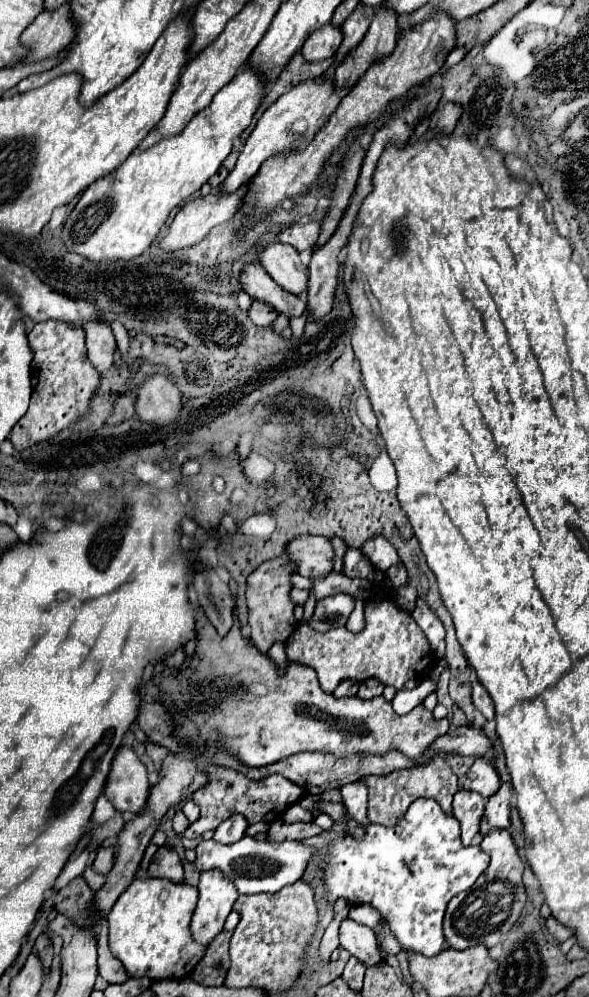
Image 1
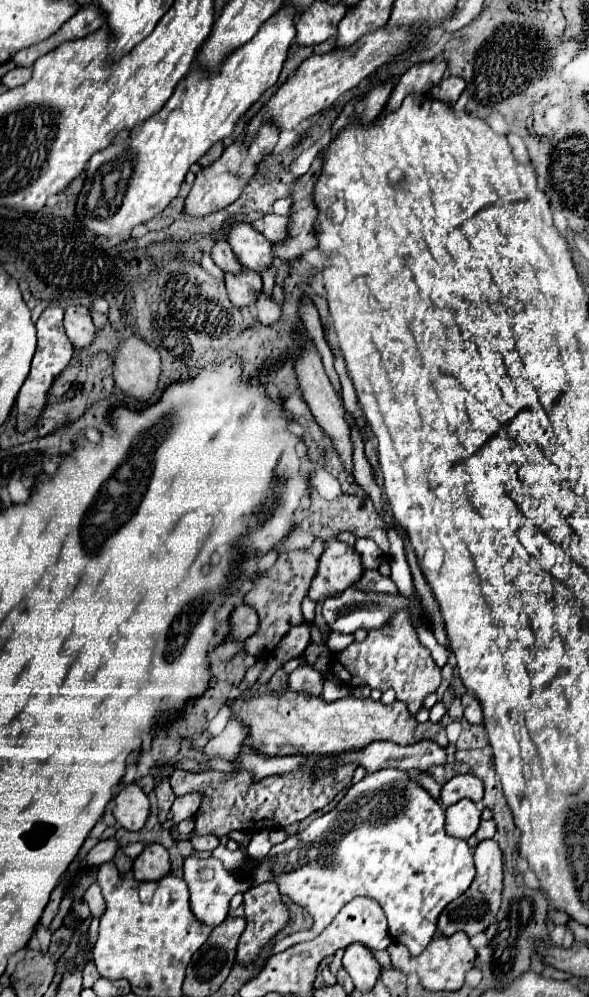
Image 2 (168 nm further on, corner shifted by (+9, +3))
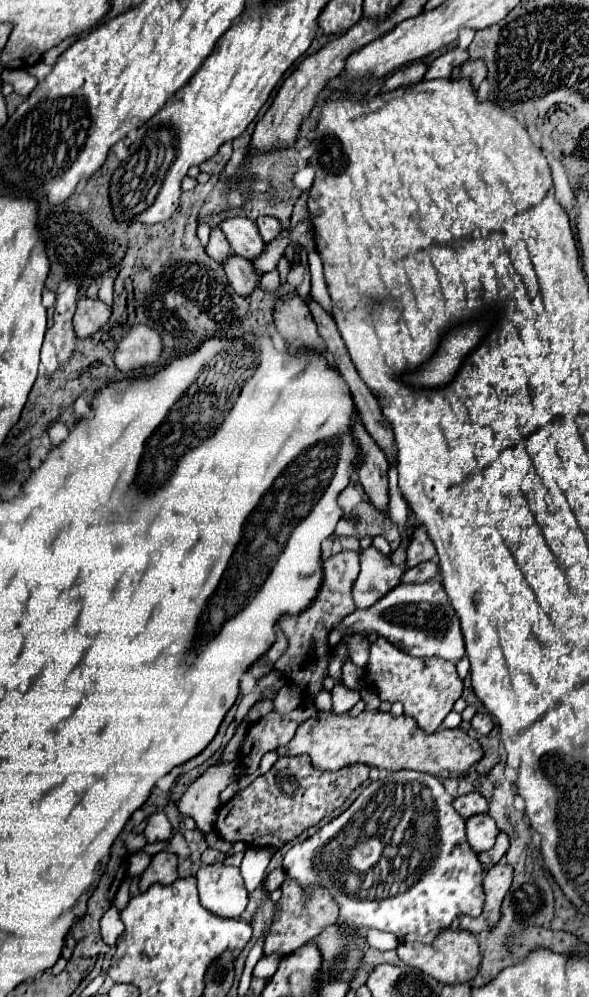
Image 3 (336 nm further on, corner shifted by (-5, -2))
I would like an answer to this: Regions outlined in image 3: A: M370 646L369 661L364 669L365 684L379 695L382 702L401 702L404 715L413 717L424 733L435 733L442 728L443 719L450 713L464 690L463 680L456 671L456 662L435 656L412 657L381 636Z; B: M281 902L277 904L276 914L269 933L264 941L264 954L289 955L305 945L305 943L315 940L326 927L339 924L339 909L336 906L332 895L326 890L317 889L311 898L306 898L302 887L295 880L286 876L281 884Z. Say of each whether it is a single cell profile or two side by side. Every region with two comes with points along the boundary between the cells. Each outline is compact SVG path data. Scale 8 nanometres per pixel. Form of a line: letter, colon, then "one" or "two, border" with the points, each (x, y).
A: one
B: one

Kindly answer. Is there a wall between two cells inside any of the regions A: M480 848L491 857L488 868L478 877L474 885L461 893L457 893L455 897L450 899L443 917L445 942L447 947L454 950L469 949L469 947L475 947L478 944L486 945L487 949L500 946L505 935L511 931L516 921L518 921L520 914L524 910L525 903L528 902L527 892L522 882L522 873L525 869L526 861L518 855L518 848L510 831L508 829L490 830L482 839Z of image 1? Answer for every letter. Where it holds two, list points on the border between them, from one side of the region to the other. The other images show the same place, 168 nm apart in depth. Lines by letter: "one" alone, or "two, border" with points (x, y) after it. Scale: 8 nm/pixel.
A: one

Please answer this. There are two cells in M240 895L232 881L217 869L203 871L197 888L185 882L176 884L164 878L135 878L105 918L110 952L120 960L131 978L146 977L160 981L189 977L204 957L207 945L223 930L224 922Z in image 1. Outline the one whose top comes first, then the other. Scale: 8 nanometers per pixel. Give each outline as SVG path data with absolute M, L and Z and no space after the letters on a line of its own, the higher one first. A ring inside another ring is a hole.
M217 869L203 871L197 889L198 902L189 929L194 941L207 946L223 930L224 922L241 894Z
M135 878L118 897L105 921L110 952L124 965L131 978L146 977L153 981L189 977L204 957L207 946L198 944L190 932L190 920L198 902L199 891L187 883L174 883L164 878Z

